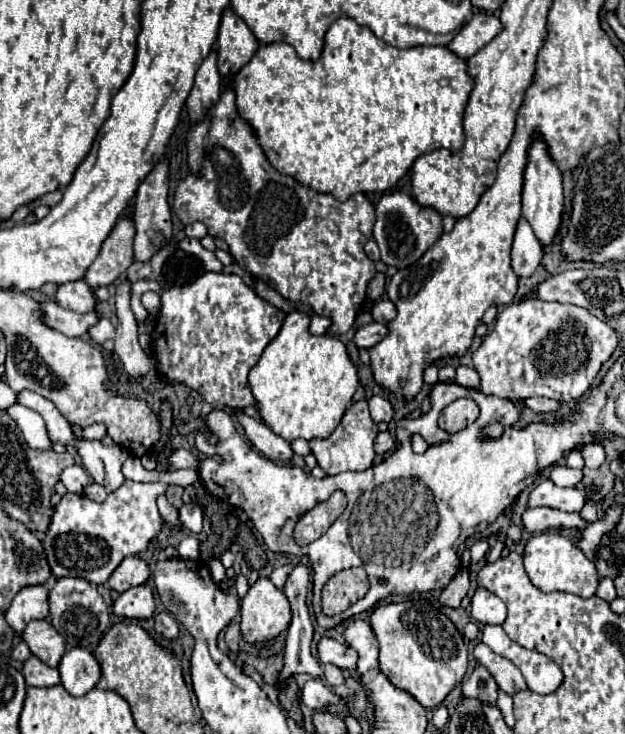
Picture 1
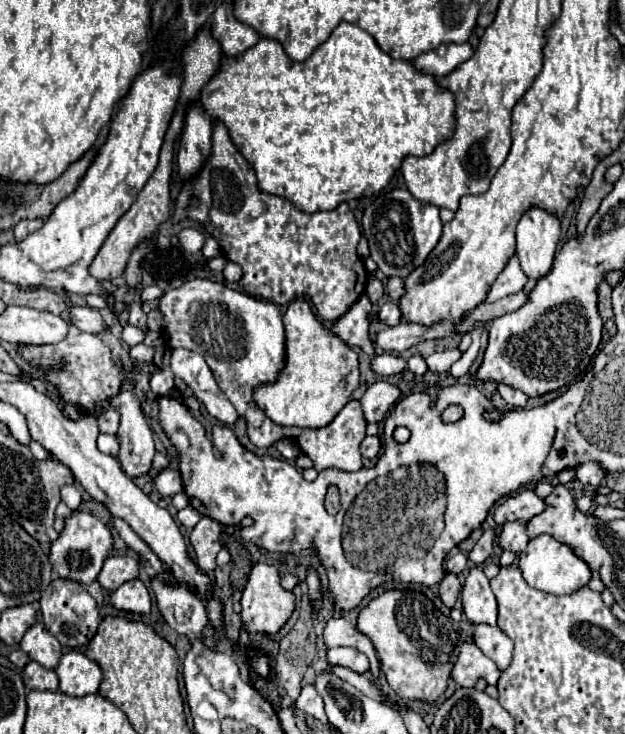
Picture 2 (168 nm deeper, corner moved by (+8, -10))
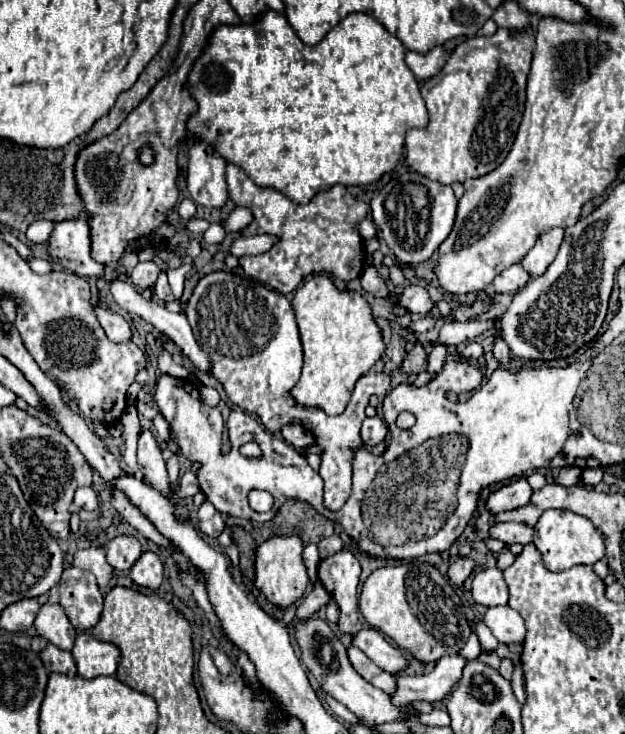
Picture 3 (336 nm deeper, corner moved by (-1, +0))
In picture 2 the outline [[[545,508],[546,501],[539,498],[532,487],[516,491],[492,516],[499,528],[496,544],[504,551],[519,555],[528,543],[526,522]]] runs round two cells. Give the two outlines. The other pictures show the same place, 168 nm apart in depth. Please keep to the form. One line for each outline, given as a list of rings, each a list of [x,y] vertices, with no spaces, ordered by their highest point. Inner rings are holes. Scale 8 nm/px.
[[[524,488],[516,491],[513,496],[503,502],[494,511],[493,520],[497,528],[502,528],[503,524],[516,521],[527,522],[533,516],[541,514],[546,508],[546,501],[539,498],[533,488]]]
[[[524,521],[505,523],[502,528],[499,528],[497,533],[496,544],[504,551],[519,555],[527,547],[528,537],[526,522]]]

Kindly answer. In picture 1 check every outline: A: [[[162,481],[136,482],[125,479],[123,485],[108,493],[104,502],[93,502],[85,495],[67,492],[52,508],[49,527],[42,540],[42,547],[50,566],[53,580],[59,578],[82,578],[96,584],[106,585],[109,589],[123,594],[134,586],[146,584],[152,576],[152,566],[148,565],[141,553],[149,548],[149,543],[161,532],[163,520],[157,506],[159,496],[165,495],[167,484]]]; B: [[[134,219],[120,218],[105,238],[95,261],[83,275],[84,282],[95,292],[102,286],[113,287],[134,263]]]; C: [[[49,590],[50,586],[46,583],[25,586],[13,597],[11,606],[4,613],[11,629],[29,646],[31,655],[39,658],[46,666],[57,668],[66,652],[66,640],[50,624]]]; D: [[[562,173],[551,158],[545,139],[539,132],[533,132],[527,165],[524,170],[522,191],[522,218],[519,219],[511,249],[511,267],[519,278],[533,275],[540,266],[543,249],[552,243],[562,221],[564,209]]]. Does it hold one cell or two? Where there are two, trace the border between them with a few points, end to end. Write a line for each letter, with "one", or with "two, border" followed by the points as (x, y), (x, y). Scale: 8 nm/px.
A: two, border (140, 557), (136, 555), (125, 557), (116, 566), (106, 584)
B: one
C: two, border (48, 619), (32, 619), (24, 627), (20, 635)
D: two, border (522, 217), (526, 219), (534, 235), (544, 246)

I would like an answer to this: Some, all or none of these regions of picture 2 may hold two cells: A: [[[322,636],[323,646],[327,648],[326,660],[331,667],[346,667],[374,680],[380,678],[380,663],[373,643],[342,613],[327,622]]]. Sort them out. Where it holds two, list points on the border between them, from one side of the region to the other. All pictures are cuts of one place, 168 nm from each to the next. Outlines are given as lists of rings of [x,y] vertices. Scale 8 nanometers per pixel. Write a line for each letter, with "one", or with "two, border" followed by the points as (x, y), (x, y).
A: two, border (327, 649), (333, 646), (356, 647), (367, 657), (369, 674)

